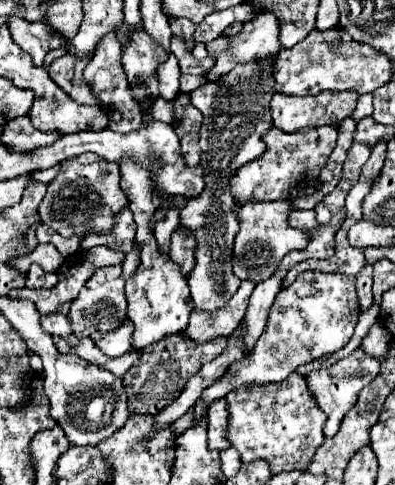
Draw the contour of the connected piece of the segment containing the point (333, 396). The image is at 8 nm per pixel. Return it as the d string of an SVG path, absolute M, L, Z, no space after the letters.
M355 349L349 357L337 361L335 365L321 367L319 371L311 371L307 375L307 385L309 385L311 393L315 395L315 401L321 407L321 411L327 415L327 425L323 429L325 437L331 437L331 435L337 433L345 413L355 405L359 391L367 383L371 383L377 377L377 373L379 373L379 361L375 361L369 355L365 355L361 349Z

